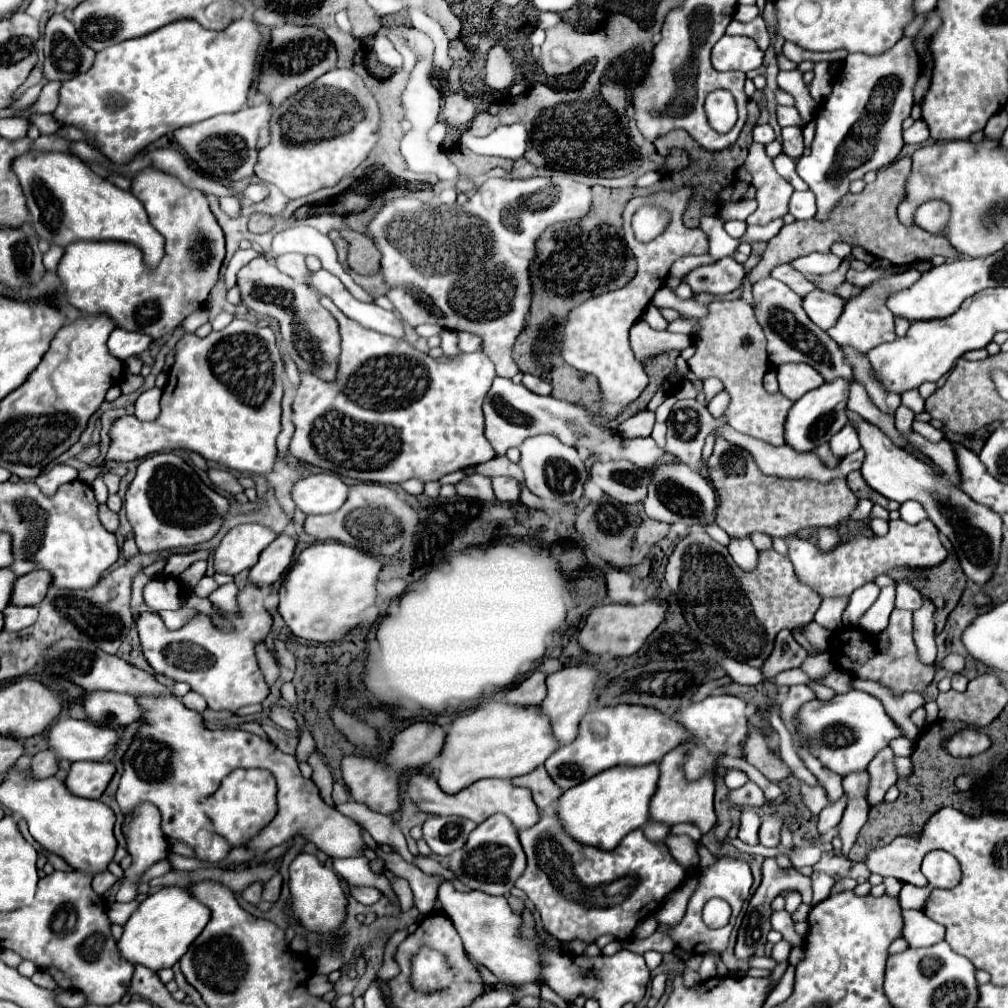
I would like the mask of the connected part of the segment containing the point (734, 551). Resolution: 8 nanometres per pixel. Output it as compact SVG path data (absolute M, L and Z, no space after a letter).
M731 539L729 553L743 571L753 571L757 567L759 551L753 547L751 539Z

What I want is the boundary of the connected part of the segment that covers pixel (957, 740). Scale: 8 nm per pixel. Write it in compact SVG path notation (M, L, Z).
M963 729L953 737L945 739L941 747L953 757L975 757L989 749L989 737L975 729Z

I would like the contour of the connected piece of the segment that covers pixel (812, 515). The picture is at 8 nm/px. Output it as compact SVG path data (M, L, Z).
M717 439L713 455L707 461L707 475L719 495L717 519L727 535L749 537L755 531L785 537L813 525L835 525L851 515L859 497L847 485L847 479L833 483L813 483L811 479L781 479L765 475L753 457L743 447L731 445L727 439Z

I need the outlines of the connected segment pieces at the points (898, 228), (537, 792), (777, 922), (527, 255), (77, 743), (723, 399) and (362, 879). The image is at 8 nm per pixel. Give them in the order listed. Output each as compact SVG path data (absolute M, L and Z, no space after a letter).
M903 157L889 167L877 171L877 179L857 195L849 193L845 199L833 209L827 221L795 221L791 225L783 225L781 231L769 239L769 245L761 257L761 261L751 269L749 281L757 283L759 279L769 277L771 269L781 263L791 263L797 257L809 253L831 253L831 245L835 241L845 241L851 247L863 247L873 257L881 257L891 261L891 265L911 265L917 261L929 261L931 255L957 257L959 253L945 237L931 235L919 227L905 227L897 219L897 207L905 197L905 183L911 171L911 159Z
M537 767L535 771L531 771L529 775L511 779L513 785L517 787L527 787L533 795L533 801L539 809L549 809L555 805L555 801L561 797L561 789L553 783L553 779L549 779L549 773L545 771L545 767Z
M786 910L774 911L770 921L772 929L779 931L792 948L803 944L804 939L795 931L794 922Z
M559 173L529 179L489 179L465 205L433 207L407 195L387 201L367 225L367 233L381 253L381 273L389 285L387 297L391 299L391 289L405 289L409 285L421 289L441 311L441 319L433 319L431 323L483 337L483 353L495 363L497 375L511 379L517 373L513 343L525 327L527 307L531 305L529 263L535 257L535 241L553 223L581 219L579 189L585 189L585 183Z
M61 719L49 733L49 749L69 761L103 761L115 753L117 741L115 729L99 727L89 719Z
M725 389L719 391L719 393L709 401L709 411L711 411L711 415L713 415L715 419L721 417L727 407L729 407L729 395L727 395Z
M353 857L353 859L333 859L333 869L339 877L343 877L349 885L355 885L355 887L361 887L361 885L367 885L367 887L375 887L379 889L385 897L389 897L389 901L393 904L398 904L399 900L397 895L391 889L387 877L383 875L375 875L371 869L369 869L369 859L365 857Z

